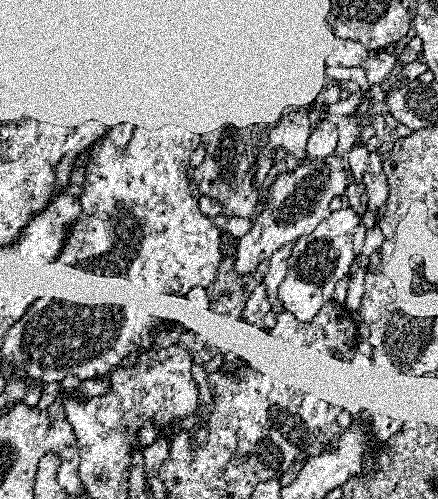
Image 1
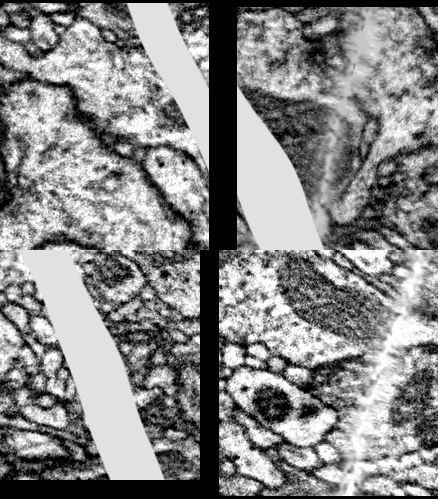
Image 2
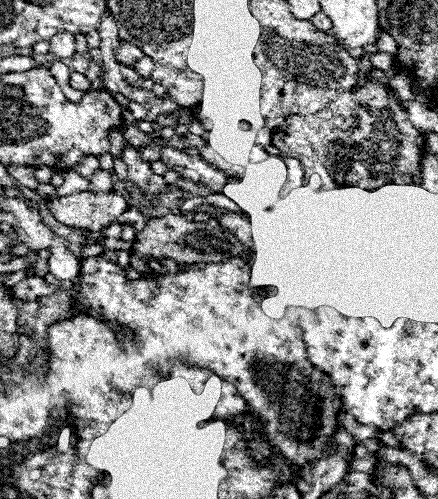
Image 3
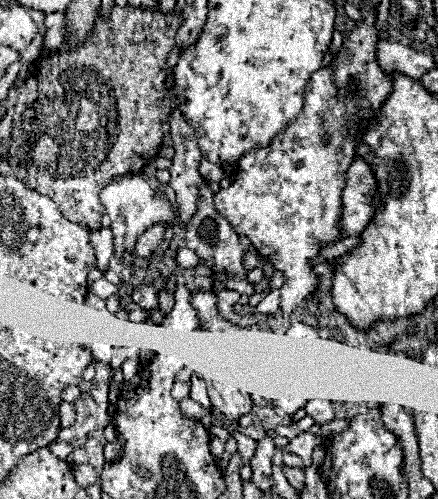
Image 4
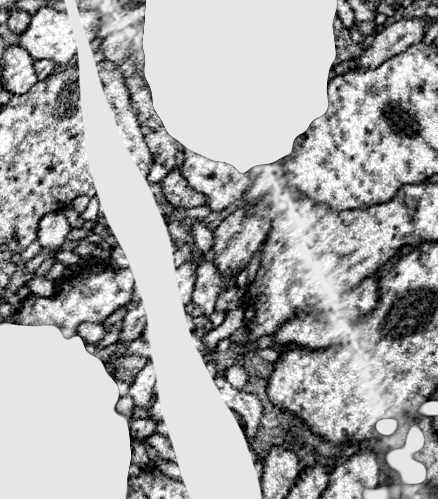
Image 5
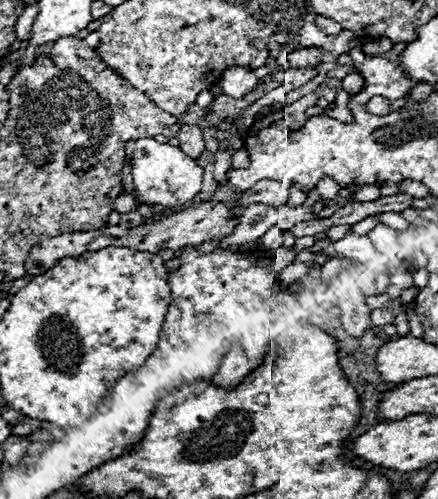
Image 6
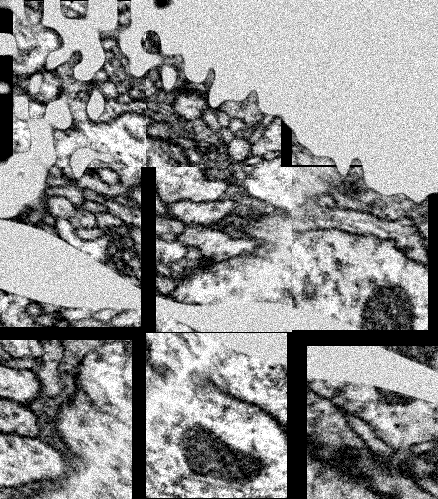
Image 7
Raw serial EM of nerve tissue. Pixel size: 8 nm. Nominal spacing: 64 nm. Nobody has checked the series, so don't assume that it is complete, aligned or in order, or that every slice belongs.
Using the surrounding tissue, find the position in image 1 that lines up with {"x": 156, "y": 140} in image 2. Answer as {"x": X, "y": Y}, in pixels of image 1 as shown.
{"x": 94, "y": 205}

